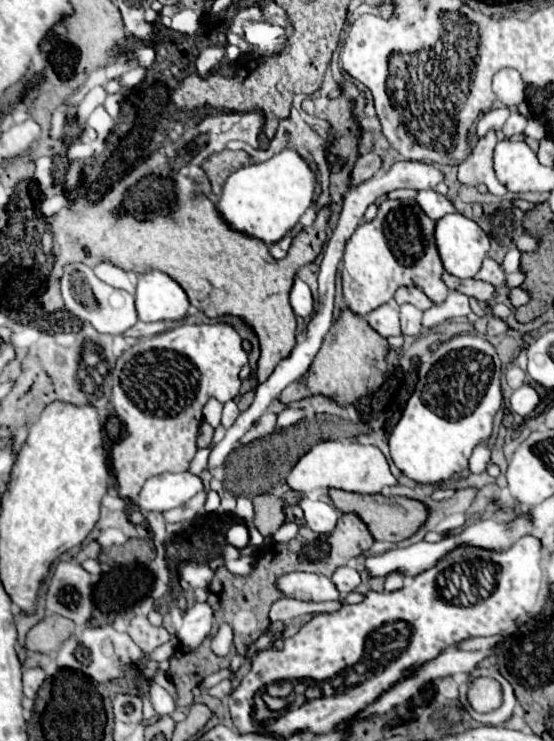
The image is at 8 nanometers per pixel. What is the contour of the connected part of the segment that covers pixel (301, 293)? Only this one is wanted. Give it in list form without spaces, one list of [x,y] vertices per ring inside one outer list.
[[[295,278],[293,290],[291,290],[291,306],[293,306],[295,314],[301,316],[301,318],[311,318],[313,312],[315,312],[313,294],[311,294],[309,286],[299,278]]]

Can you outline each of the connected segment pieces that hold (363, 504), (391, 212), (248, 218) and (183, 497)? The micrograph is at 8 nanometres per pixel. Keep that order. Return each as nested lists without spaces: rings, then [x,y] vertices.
[[[331,488],[329,490],[329,498],[333,500],[335,508],[339,508],[343,514],[357,514],[365,526],[369,528],[371,536],[375,540],[385,540],[385,542],[401,542],[403,540],[403,532],[405,532],[405,538],[413,536],[417,532],[417,528],[425,522],[427,518],[427,508],[417,502],[417,500],[409,500],[409,498],[385,498],[381,494],[377,494],[377,498],[369,498],[365,494],[353,494],[353,492],[345,492],[345,490],[337,490],[337,488]]]
[[[415,198],[409,200],[383,200],[375,220],[363,222],[349,238],[343,254],[343,298],[349,310],[357,316],[365,316],[393,300],[397,288],[417,286],[435,304],[441,304],[449,288],[443,282],[443,260],[435,244],[435,220],[431,220]]]
[[[287,148],[275,154],[271,160],[251,162],[233,172],[223,186],[215,208],[231,230],[259,238],[265,244],[275,244],[293,230],[293,226],[311,206],[313,180],[315,174],[309,164],[295,150]]]
[[[165,472],[145,482],[139,498],[139,508],[143,512],[165,512],[189,502],[201,490],[201,478],[191,472]]]

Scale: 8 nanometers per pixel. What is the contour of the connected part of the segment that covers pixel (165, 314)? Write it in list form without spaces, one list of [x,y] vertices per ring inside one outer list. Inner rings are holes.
[[[147,272],[139,276],[135,290],[135,306],[139,320],[183,320],[189,312],[185,290],[165,272]]]

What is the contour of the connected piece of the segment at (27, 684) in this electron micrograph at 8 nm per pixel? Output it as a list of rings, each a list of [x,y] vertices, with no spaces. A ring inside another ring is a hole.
[[[25,668],[23,670],[23,694],[27,698],[35,698],[37,690],[45,682],[45,672],[41,668]]]

